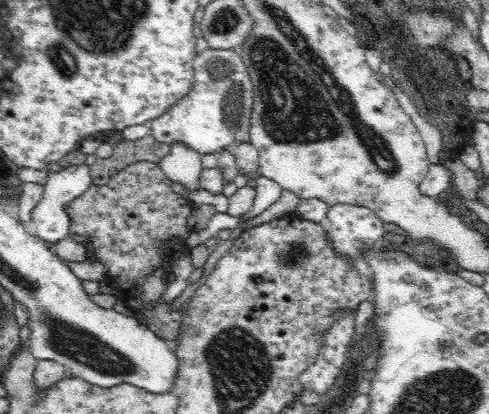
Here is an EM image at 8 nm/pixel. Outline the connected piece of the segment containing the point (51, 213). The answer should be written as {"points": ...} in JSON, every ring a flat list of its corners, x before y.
{"points":[[86,164,70,165,58,172,49,172,48,180,43,184,44,198,40,200,40,204,37,204,32,212,31,220,22,222,26,232,52,243,57,243,66,237,70,237,72,234,72,221,65,212,65,206,69,201,73,200,73,197,84,195,84,193,88,192,93,183,92,179,91,169]]}

